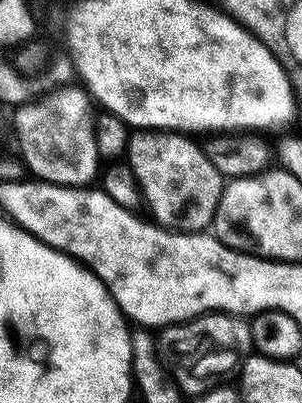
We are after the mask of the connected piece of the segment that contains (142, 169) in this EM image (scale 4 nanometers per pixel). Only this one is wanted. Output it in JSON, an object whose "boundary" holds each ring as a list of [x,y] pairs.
{"boundary":[[[135,129],[130,132],[125,162],[135,174],[142,198],[151,206],[154,222],[172,231],[203,233],[212,226],[225,186],[225,176],[205,157],[194,138],[174,131]]]}

